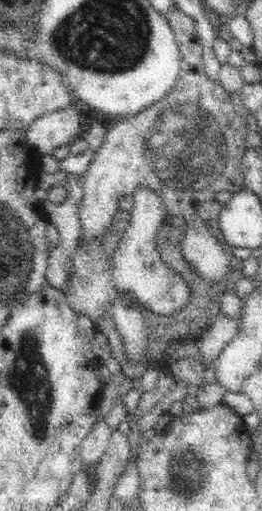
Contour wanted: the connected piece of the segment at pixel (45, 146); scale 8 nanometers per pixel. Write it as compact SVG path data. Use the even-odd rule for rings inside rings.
M73 106L61 112L40 116L25 133L27 144L41 157L52 156L57 148L63 148L82 137L81 118Z

